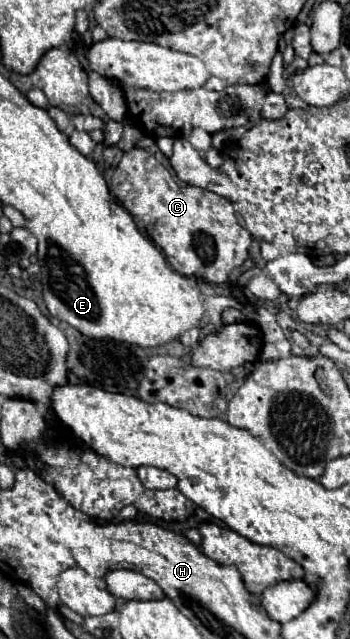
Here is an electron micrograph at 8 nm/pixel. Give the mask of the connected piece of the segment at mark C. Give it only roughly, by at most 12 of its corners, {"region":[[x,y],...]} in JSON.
{"region":[[149,151],[111,185],[177,273],[225,283],[253,239]]}

